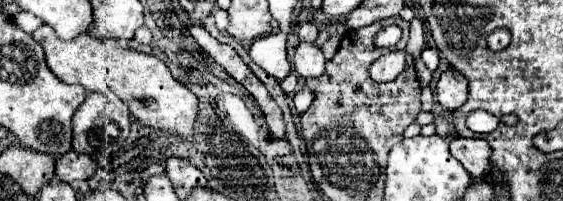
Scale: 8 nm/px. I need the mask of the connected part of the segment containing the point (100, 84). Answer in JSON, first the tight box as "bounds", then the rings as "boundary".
{"bounds":[34,26,198,138],"boundary":[[[40,26],[34,40],[44,48],[48,68],[66,84],[80,84],[88,92],[114,92],[122,102],[128,104],[130,114],[144,126],[162,128],[184,138],[194,134],[194,118],[198,114],[198,98],[178,82],[168,66],[156,56],[122,48],[116,40],[102,40],[90,32],[74,40],[60,40],[50,26]]]}

